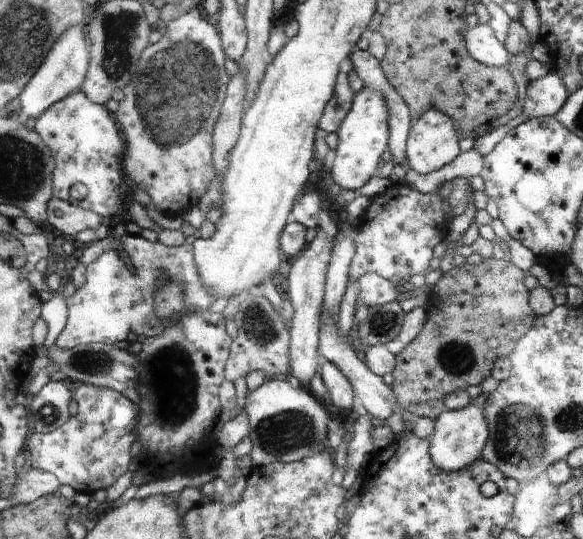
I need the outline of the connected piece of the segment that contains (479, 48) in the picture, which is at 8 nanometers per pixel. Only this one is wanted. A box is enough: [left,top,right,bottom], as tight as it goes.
[466,23,512,69]

